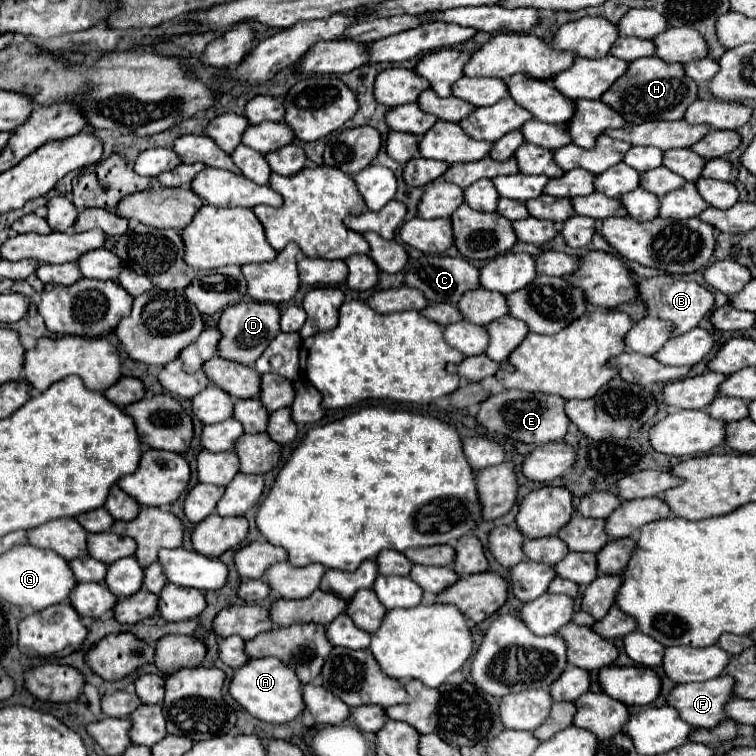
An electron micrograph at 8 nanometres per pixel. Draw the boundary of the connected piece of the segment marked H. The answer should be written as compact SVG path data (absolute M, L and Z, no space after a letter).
M641 57L629 63L627 71L615 81L601 97L611 105L627 123L643 121L675 121L681 119L685 109L697 99L697 83L683 73L683 65L665 63L659 57Z

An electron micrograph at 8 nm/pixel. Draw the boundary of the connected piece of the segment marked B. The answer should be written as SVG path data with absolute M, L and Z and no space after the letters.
M661 273L657 277L645 277L637 283L637 287L639 287L639 299L645 303L647 313L673 323L673 327L675 327L673 337L679 337L681 333L697 327L697 323L709 313L709 309L713 307L713 301L715 301L713 293L707 287L697 285L695 281L679 279L669 273Z

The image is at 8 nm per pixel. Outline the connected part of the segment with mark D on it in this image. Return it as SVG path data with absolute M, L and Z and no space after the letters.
M257 301L237 303L237 305L227 307L221 313L217 329L223 335L217 345L219 349L217 355L229 361L237 361L245 367L255 367L257 357L267 349L269 341L275 339L275 335L279 333L279 309L271 303L257 303Z

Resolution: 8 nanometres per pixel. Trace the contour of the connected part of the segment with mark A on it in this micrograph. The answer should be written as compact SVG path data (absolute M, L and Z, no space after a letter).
M275 657L251 659L243 667L235 669L235 675L229 683L229 695L247 713L265 723L289 723L305 709L301 699L301 683L295 677L295 671L291 671L291 667L283 665Z

